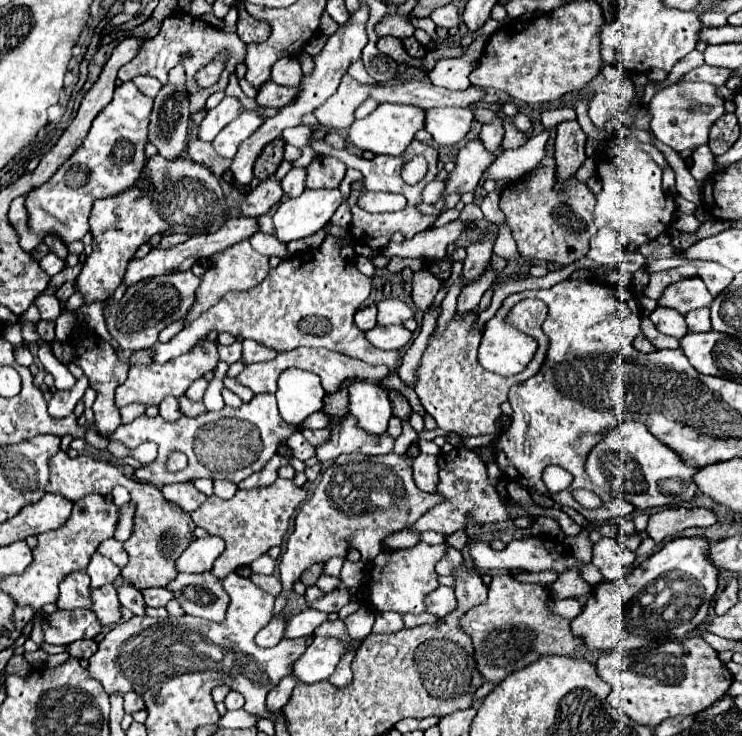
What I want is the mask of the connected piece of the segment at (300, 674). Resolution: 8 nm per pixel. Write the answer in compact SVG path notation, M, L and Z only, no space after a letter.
M315 636L307 650L293 662L291 674L297 678L299 684L329 680L341 658L341 652L345 652L345 646L339 640Z

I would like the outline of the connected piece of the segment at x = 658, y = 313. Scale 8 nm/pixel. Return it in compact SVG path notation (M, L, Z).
M657 306L657 310L649 316L653 320L653 324L667 336L675 336L681 338L687 334L687 324L685 324L685 316L679 312L673 312L671 308L661 308Z

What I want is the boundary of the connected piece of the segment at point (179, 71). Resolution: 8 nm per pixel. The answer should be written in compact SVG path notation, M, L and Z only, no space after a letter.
M179 64L169 70L169 82L161 86L155 96L155 106L149 124L149 142L157 146L159 154L165 158L177 158L187 144L187 122L189 122L189 92L185 88L185 70Z

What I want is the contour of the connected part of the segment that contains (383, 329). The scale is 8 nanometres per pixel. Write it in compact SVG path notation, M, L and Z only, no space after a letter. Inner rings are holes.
M375 326L365 332L365 338L381 350L399 350L407 346L407 342L413 338L413 332L403 326Z

